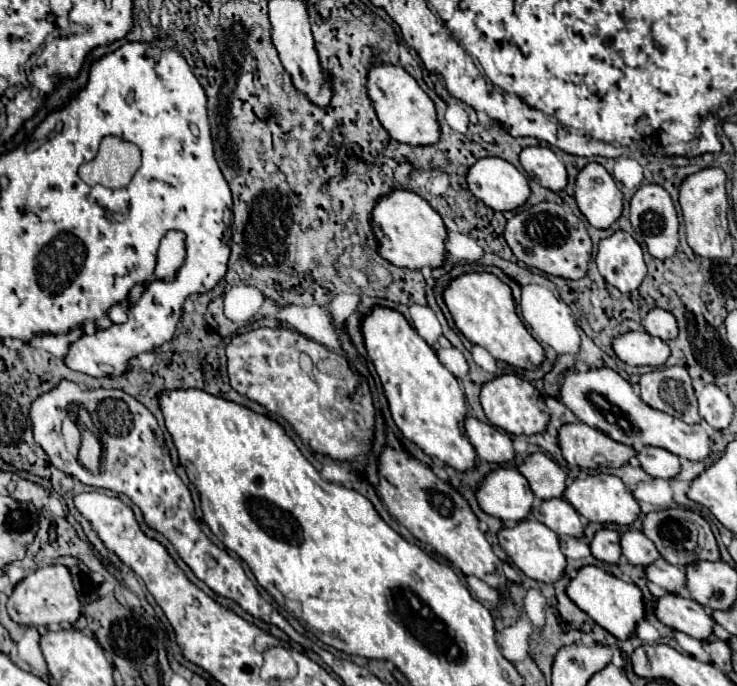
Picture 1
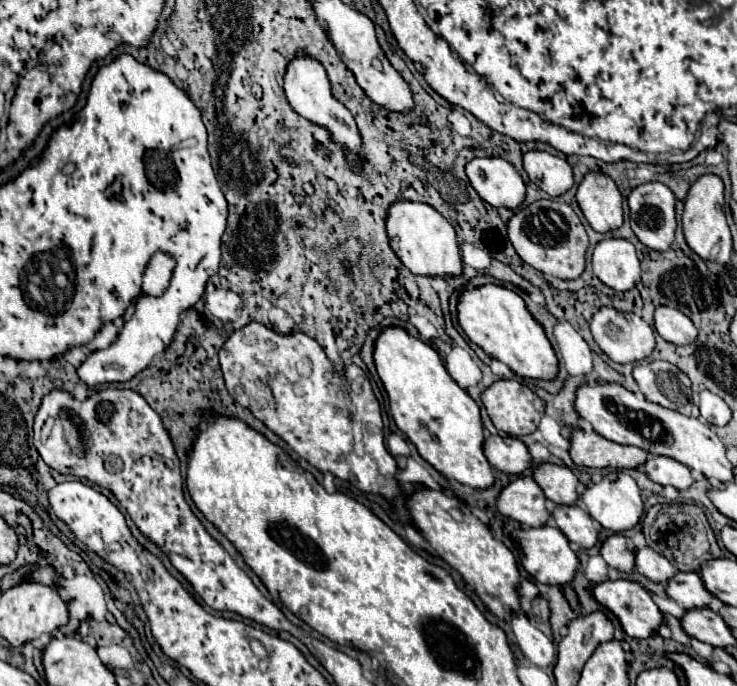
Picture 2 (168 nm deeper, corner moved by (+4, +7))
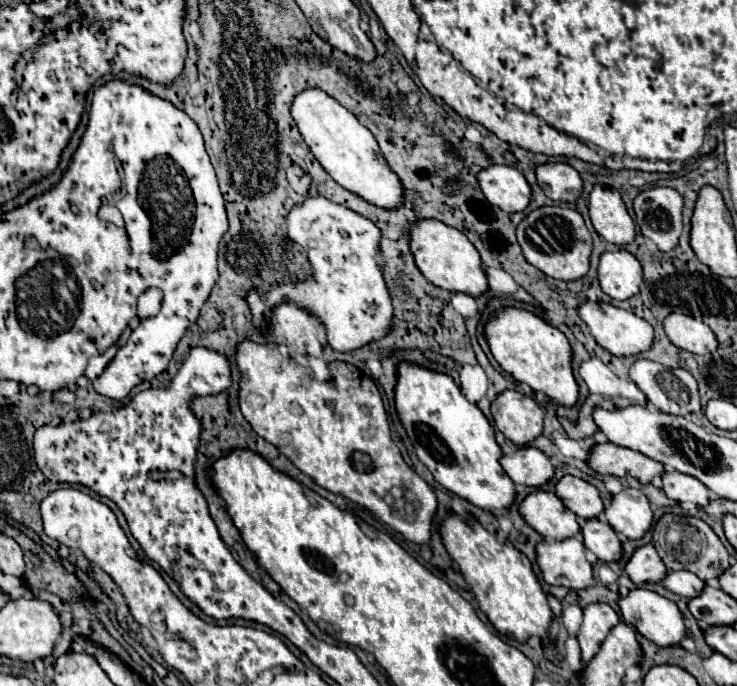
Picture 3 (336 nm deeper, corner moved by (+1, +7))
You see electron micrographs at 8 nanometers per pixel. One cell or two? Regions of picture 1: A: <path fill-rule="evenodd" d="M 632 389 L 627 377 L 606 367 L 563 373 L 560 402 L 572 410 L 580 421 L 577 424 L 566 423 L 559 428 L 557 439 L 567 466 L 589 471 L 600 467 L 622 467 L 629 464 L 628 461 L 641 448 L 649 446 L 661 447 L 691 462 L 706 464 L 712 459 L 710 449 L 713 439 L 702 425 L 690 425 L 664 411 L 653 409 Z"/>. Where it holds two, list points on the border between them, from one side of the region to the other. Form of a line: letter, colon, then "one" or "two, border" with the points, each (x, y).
A: two, border (580, 422), (601, 430), (617, 442), (627, 444), (637, 451)

